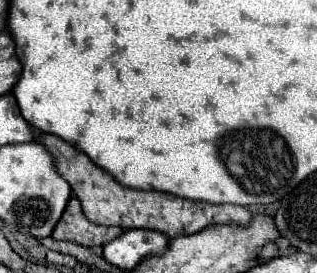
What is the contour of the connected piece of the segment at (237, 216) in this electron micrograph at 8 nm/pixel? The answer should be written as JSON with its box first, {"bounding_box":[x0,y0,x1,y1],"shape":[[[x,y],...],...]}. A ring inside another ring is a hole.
{"bounding_box":[39,133,251,239],"shape":[[[43,133],[39,137],[41,145],[49,151],[49,155],[55,161],[55,171],[67,179],[71,185],[75,197],[81,201],[81,207],[85,205],[85,217],[97,225],[117,225],[121,229],[155,229],[165,233],[169,239],[177,237],[181,233],[197,233],[203,227],[209,227],[213,223],[239,223],[247,225],[251,221],[251,211],[241,205],[213,205],[205,201],[187,201],[169,193],[161,191],[141,191],[141,189],[129,189],[123,187],[109,175],[107,171],[99,169],[95,163],[87,159],[87,155],[75,151],[69,143],[59,139],[57,135]]]}

